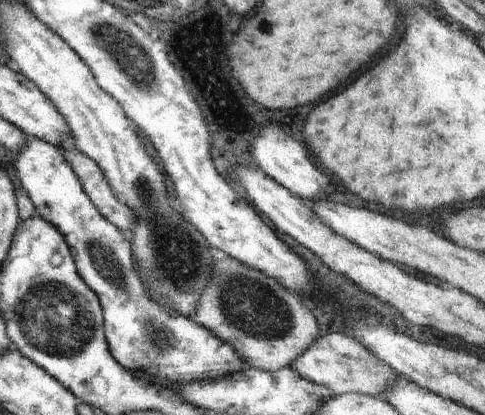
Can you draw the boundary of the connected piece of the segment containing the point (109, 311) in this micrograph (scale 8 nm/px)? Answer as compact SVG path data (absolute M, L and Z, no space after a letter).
M29 137L24 143L22 151L18 153L16 161L17 178L20 179L22 187L26 189L26 193L30 201L36 207L37 215L42 217L44 221L52 223L54 227L66 239L66 243L70 248L78 275L88 284L98 296L102 306L104 317L105 338L108 349L112 357L127 370L144 371L150 373L156 380L163 380L168 384L190 383L190 381L206 381L209 379L222 379L226 375L234 375L238 371L244 371L249 366L234 353L234 349L220 341L216 335L212 335L206 327L198 325L198 323L180 315L178 312L170 311L160 307L158 303L154 303L150 299L150 295L144 289L144 283L140 281L136 269L134 269L135 259L131 252L131 242L124 237L122 232L116 225L110 223L90 201L90 198L74 173L70 164L63 158L63 152L60 147L56 147L51 143L46 143L42 139Z

